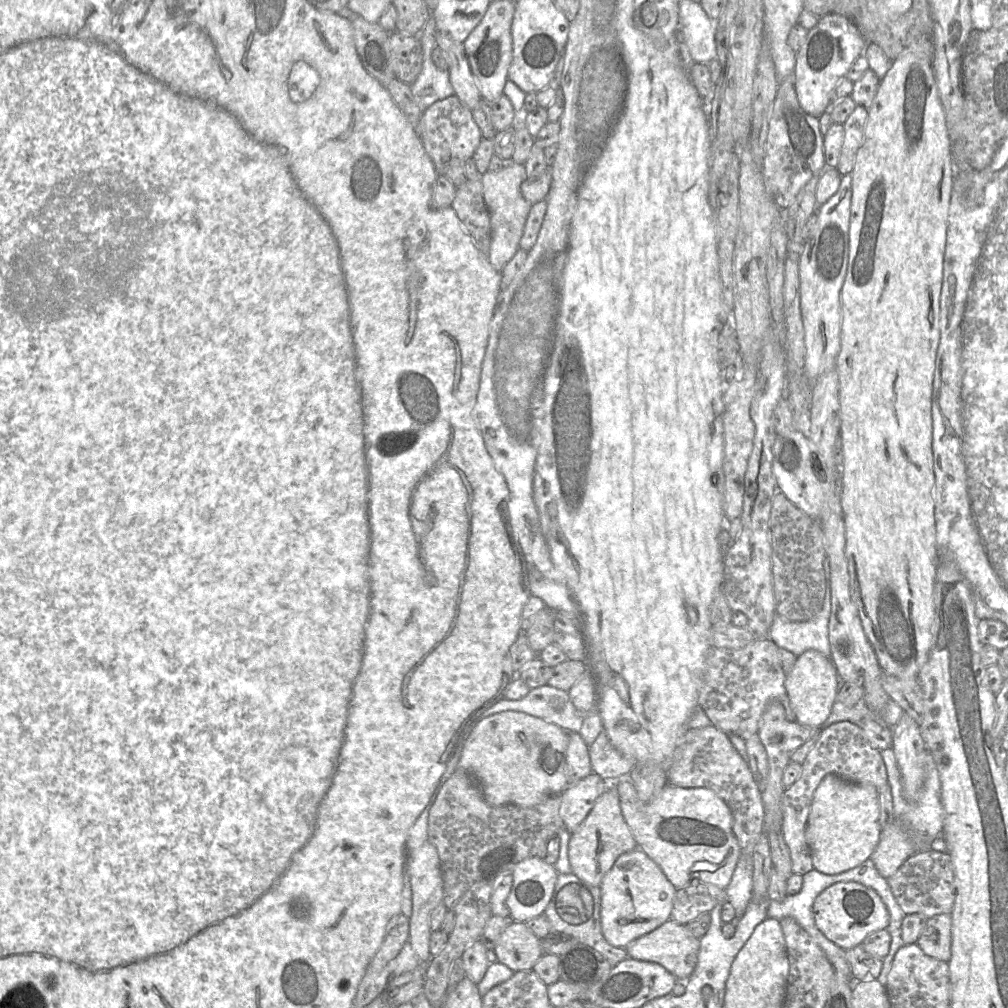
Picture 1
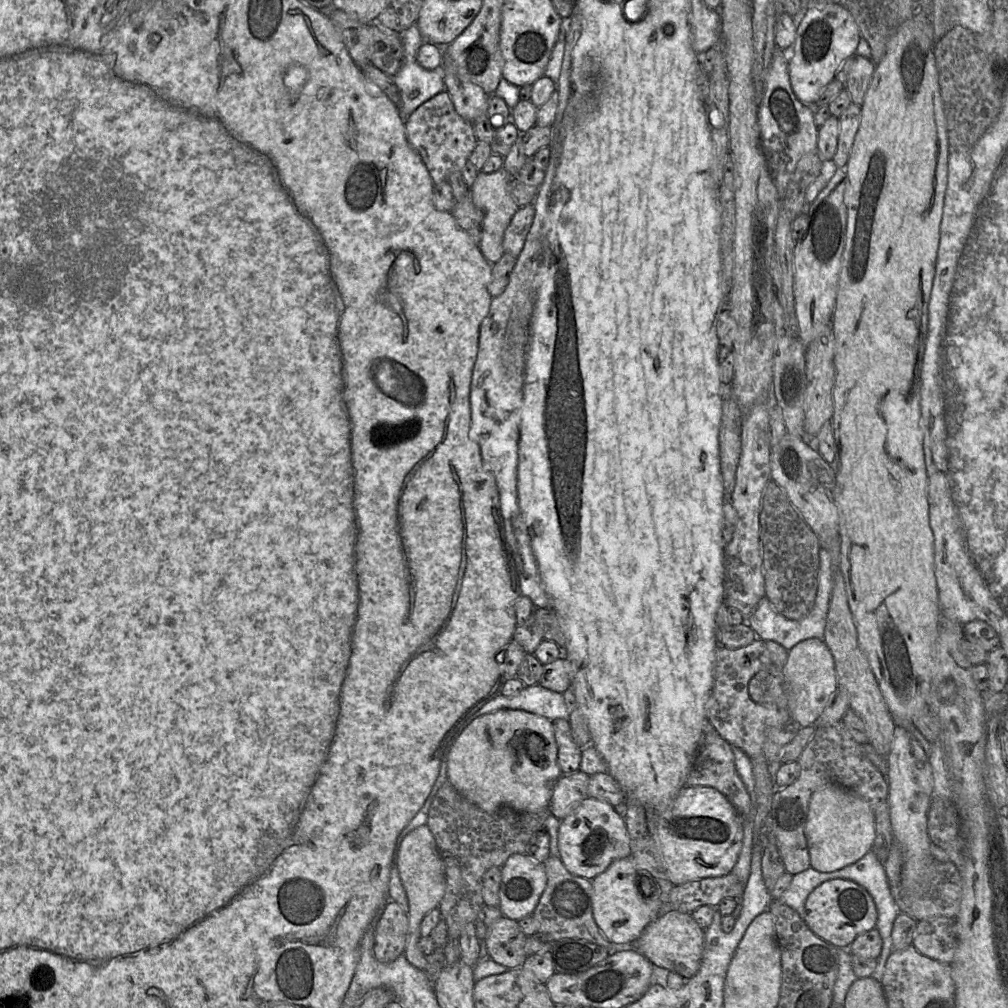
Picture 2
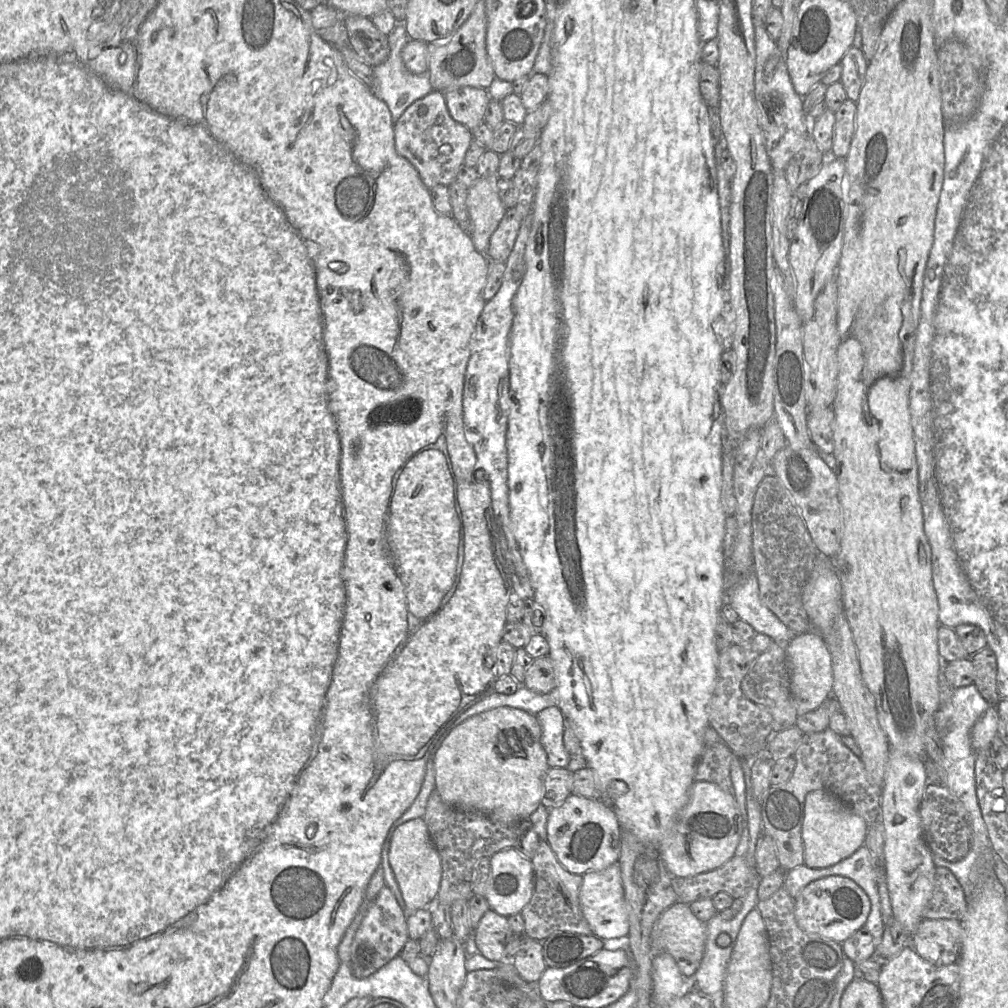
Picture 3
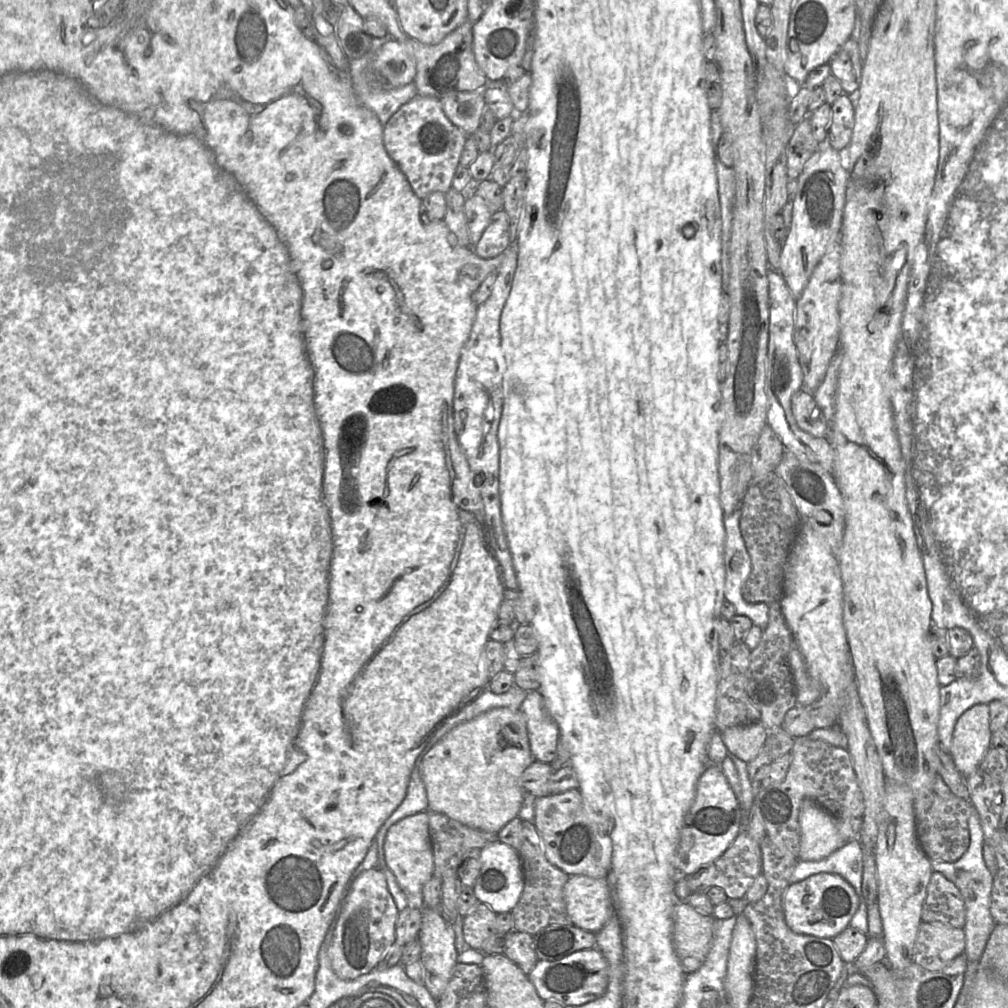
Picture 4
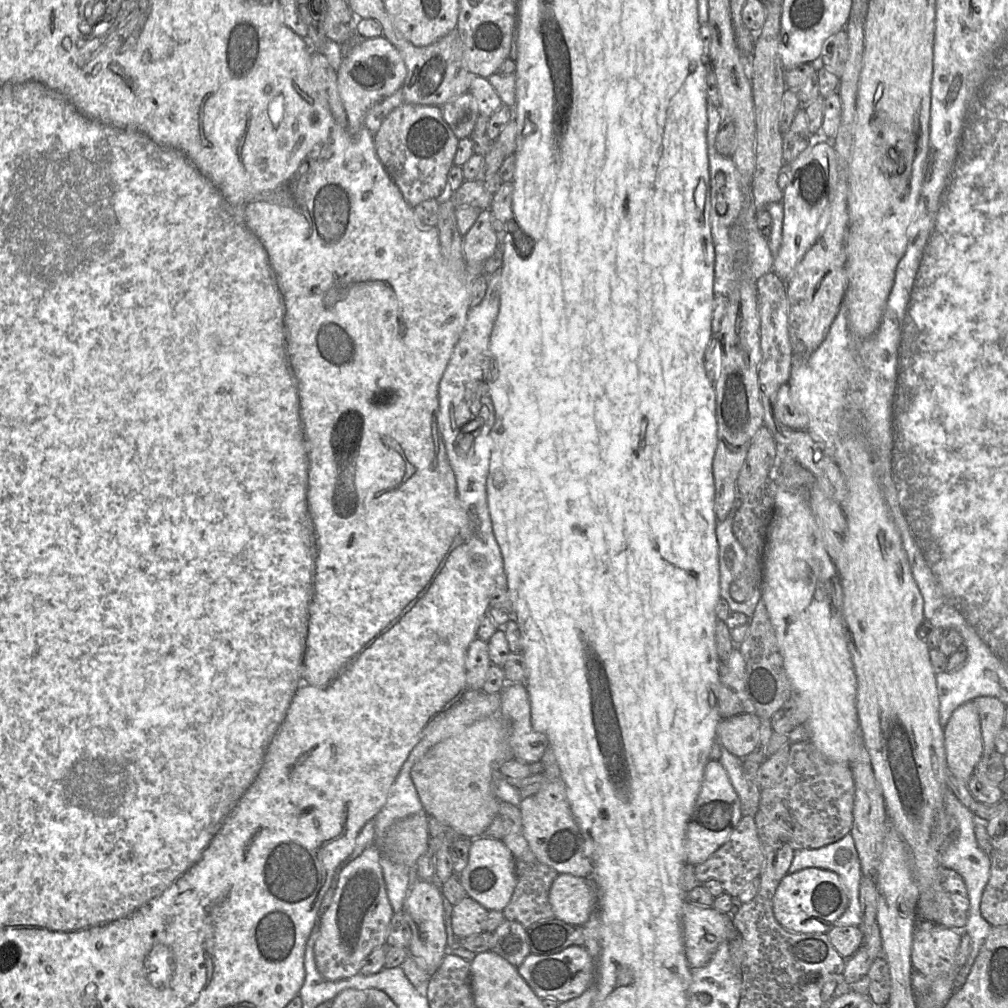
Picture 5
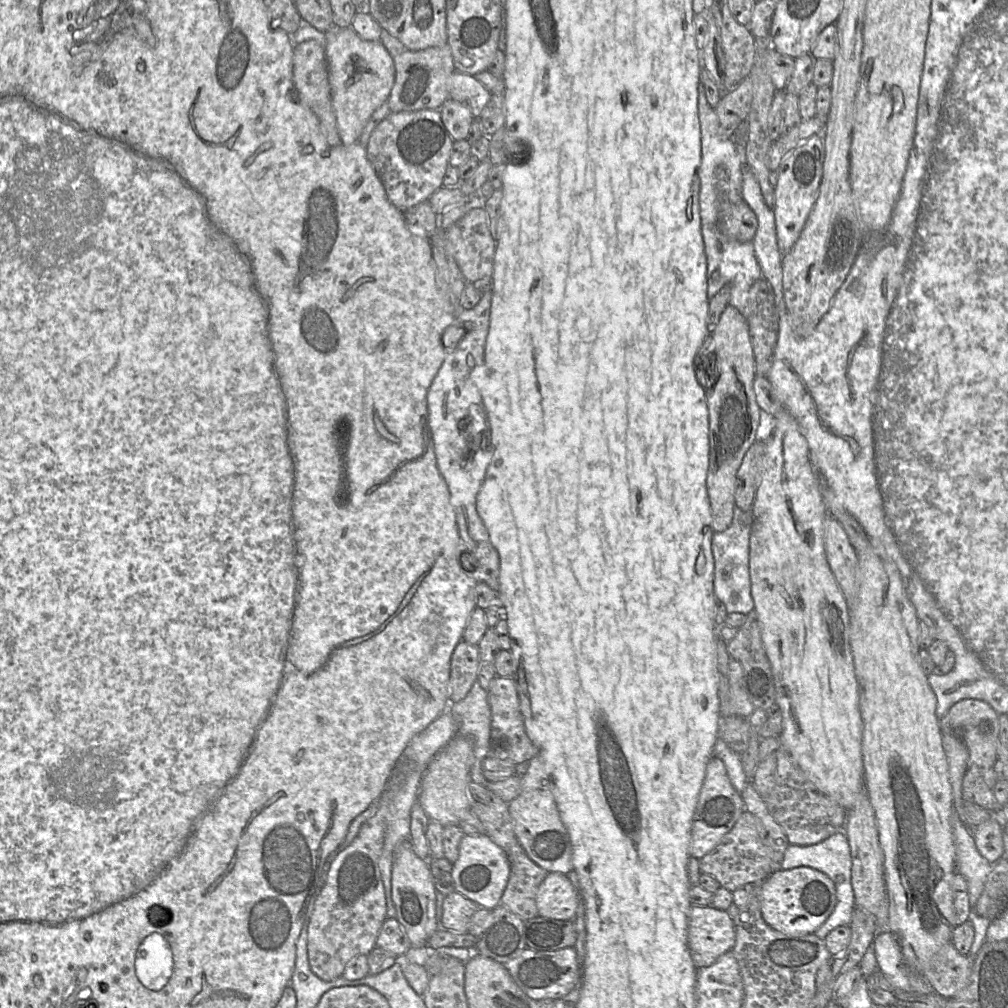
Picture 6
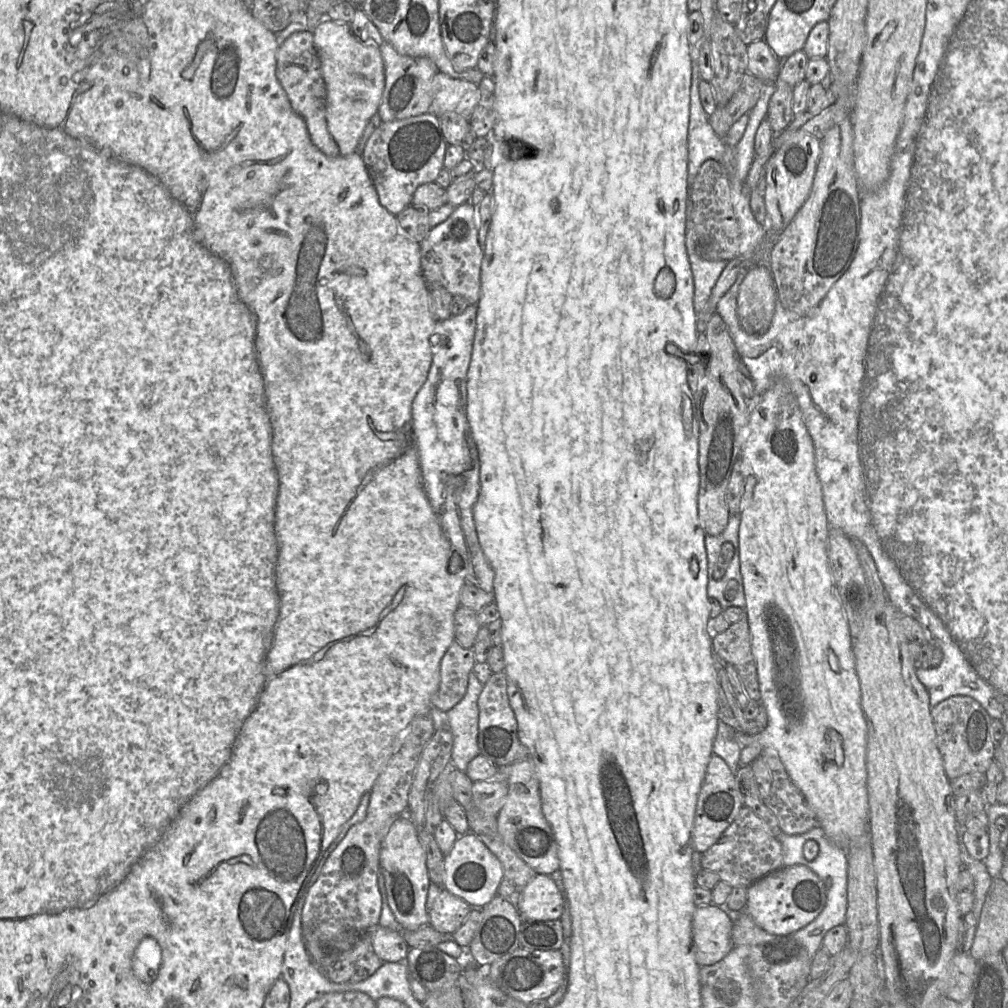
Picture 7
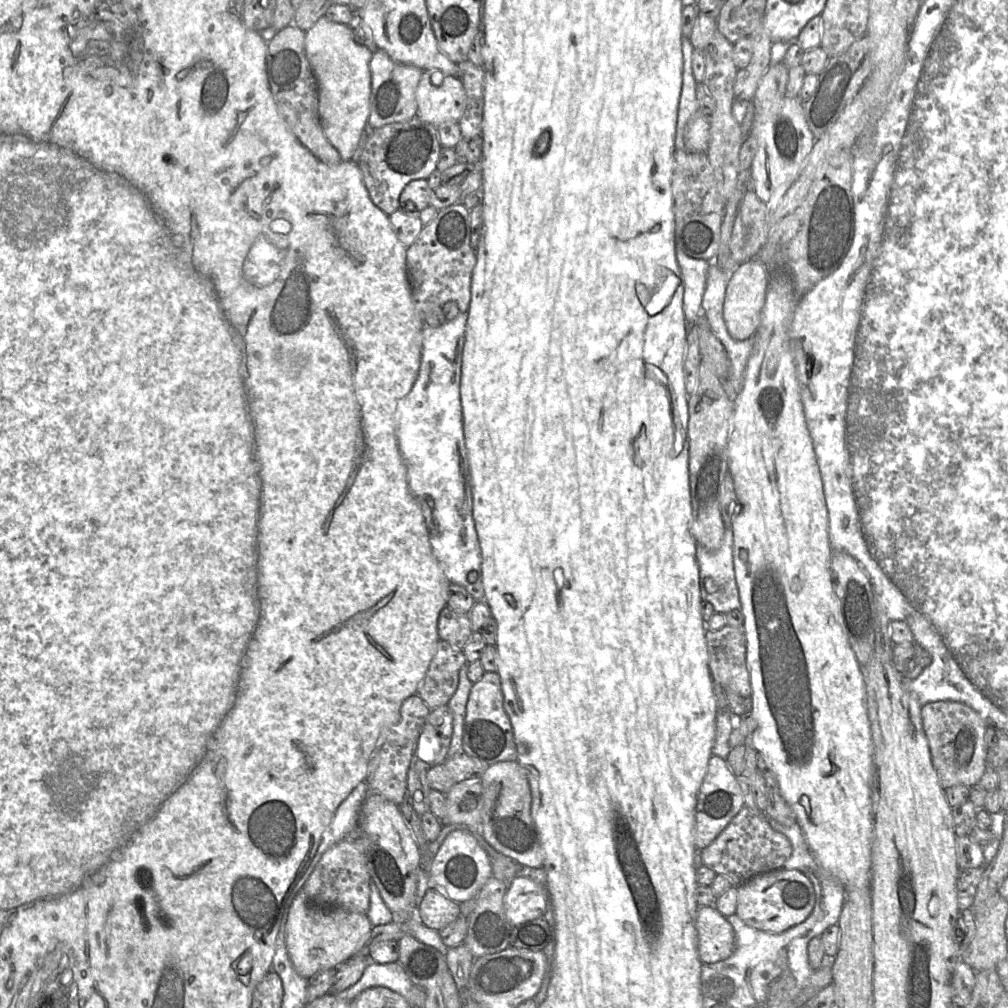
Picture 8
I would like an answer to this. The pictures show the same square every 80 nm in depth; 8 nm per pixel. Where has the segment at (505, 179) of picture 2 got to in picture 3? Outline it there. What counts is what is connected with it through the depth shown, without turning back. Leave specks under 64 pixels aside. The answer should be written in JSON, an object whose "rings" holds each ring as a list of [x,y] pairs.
{"rings":[[[497,175],[478,177],[468,189],[467,208],[472,224],[471,239],[476,250],[484,255],[492,234],[506,212],[499,197],[498,179]]]}

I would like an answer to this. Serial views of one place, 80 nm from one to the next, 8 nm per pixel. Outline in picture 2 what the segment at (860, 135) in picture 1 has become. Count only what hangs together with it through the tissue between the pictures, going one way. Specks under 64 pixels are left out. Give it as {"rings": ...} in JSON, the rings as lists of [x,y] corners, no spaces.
{"rings":[[[852,103],[838,118],[840,131],[837,150],[833,160],[826,162],[835,162],[840,168],[846,166],[860,126],[861,112],[861,105]]]}

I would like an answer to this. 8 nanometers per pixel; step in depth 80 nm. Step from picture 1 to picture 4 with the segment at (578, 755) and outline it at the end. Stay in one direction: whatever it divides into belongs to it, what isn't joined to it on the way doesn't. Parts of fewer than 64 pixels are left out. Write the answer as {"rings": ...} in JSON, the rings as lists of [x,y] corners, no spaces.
{"rings":[[[528,691],[519,711],[526,719],[533,758],[550,764],[556,757],[560,733],[557,724],[545,711],[539,691]]]}

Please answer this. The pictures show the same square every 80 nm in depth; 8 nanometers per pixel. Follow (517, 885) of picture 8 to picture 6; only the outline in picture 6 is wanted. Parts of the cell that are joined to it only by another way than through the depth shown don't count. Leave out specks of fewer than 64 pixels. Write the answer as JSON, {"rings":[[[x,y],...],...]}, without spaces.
{"rings":[[[548,873],[538,888],[536,906],[540,917],[572,921],[582,903],[577,887],[566,874]]]}

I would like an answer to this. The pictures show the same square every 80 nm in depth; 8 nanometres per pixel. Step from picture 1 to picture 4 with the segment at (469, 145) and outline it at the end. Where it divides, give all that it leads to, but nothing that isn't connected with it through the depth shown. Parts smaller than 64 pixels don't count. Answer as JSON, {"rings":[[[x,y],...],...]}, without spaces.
{"rings":[[[417,96],[402,105],[383,130],[383,144],[388,156],[405,175],[420,199],[437,191],[446,193],[451,188],[467,138],[446,117],[441,100],[428,96]]]}

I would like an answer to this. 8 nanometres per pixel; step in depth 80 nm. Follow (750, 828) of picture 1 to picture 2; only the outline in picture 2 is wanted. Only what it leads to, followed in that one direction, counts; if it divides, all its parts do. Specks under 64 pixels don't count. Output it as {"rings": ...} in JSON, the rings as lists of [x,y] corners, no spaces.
{"rings":[[[714,730],[703,735],[686,778],[686,786],[707,786],[716,789],[727,798],[742,818],[752,810],[751,797],[735,768],[732,747]]]}

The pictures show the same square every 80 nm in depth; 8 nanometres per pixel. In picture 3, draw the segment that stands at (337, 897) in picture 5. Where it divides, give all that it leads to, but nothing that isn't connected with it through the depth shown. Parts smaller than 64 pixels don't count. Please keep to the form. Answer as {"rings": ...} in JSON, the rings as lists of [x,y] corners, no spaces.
{"rings":[[[384,884],[373,900],[364,901],[352,924],[347,929],[337,952],[340,963],[345,963],[357,978],[367,977],[399,956],[409,940],[407,916],[391,889]]]}

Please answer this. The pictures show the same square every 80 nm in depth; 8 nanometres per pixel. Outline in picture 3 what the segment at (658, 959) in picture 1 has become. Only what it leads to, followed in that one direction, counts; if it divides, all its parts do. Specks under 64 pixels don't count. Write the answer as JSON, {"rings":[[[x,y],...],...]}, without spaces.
{"rings":[[[676,902],[659,918],[652,932],[653,954],[664,952],[673,957],[684,977],[692,976],[700,966],[706,943],[706,923],[691,912],[689,905]]]}

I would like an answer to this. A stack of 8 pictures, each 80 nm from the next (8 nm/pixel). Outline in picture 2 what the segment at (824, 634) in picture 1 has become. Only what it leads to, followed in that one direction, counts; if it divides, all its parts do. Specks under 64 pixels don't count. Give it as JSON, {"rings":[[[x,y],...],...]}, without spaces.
{"rings":[[[821,548],[819,552],[818,590],[813,609],[811,610],[810,614],[800,620],[787,619],[777,613],[771,606],[768,599],[764,597],[758,603],[752,616],[747,620],[747,622],[743,623],[747,623],[754,630],[756,637],[764,641],[774,641],[788,651],[797,643],[806,639],[817,638],[823,640],[832,593],[833,575],[834,568],[831,555],[827,550]]]}

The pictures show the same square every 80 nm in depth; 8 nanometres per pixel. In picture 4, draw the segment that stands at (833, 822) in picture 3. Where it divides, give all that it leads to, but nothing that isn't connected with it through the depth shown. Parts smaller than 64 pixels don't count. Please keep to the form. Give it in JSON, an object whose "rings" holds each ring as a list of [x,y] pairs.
{"rings":[[[812,799],[802,801],[799,825],[798,859],[802,861],[825,859],[847,841],[840,835],[835,818]]]}

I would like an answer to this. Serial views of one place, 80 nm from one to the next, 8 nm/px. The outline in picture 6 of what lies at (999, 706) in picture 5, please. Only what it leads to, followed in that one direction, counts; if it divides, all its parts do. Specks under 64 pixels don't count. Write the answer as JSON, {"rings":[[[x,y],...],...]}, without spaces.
{"rings":[[[978,699],[960,700],[939,720],[939,726],[942,736],[954,735],[966,745],[969,752],[968,768],[990,768],[998,760],[996,748],[999,740],[999,714],[988,703]]]}

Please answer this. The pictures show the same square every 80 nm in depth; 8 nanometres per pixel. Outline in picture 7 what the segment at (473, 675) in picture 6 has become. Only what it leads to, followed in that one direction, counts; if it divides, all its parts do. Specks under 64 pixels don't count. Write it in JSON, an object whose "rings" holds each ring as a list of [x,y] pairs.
{"rings":[[[453,642],[446,650],[440,662],[440,683],[439,688],[432,698],[431,710],[435,714],[445,714],[453,708],[465,695],[469,675],[476,664],[472,648],[464,648],[457,642]]]}

